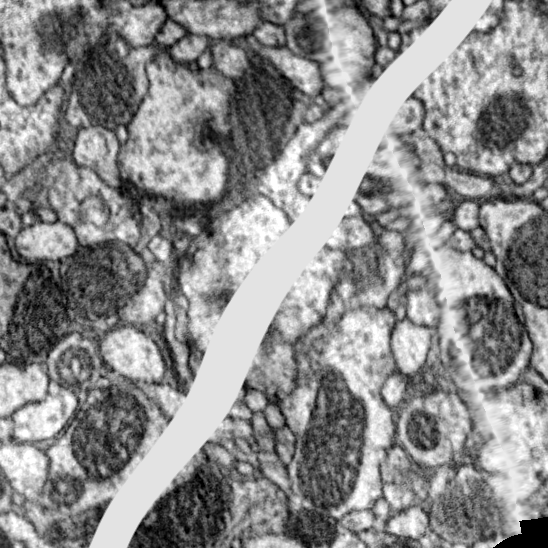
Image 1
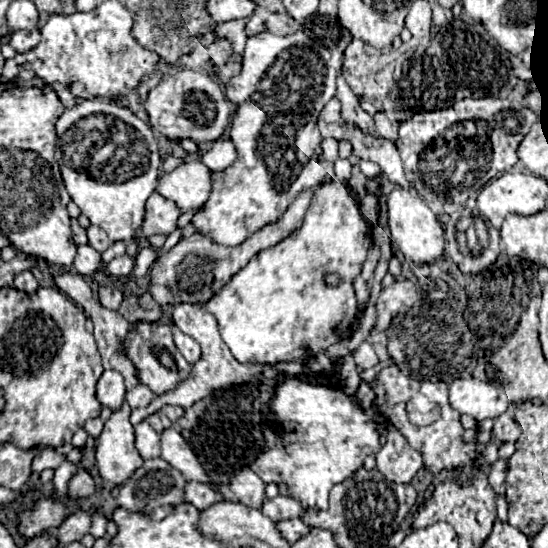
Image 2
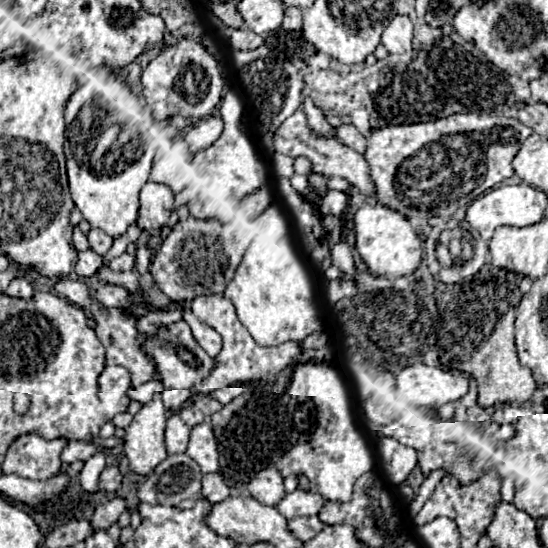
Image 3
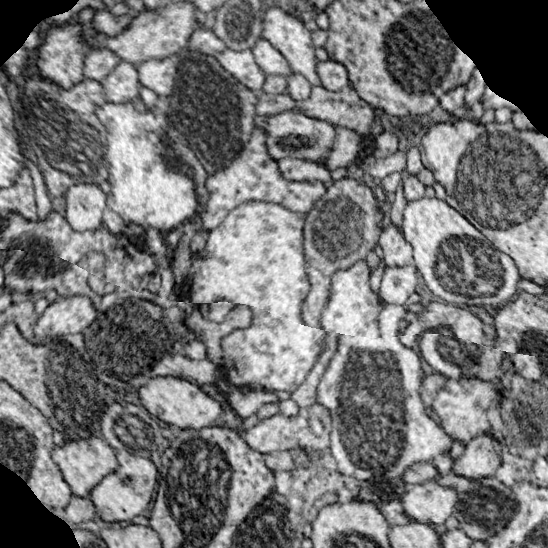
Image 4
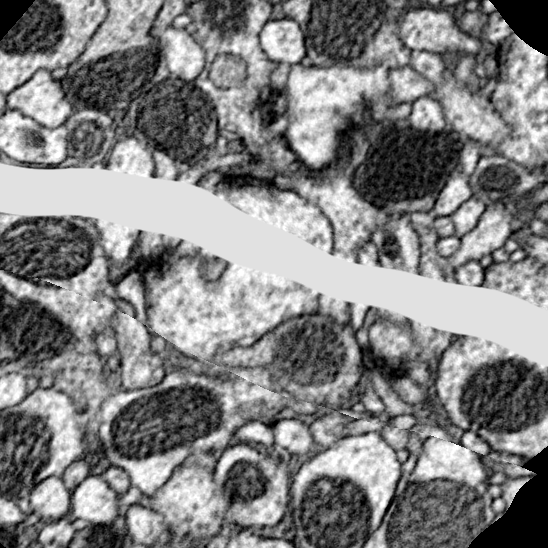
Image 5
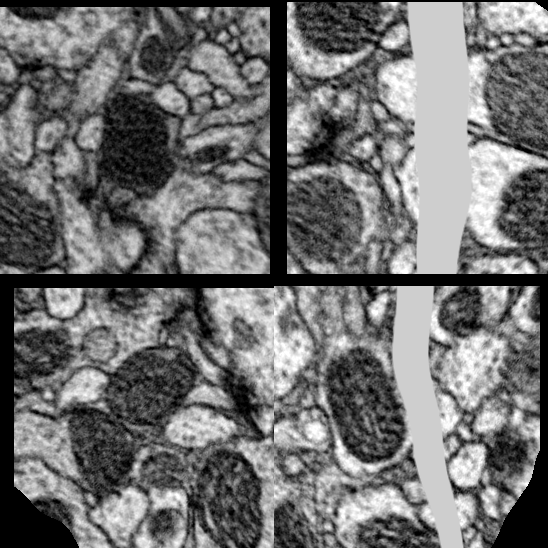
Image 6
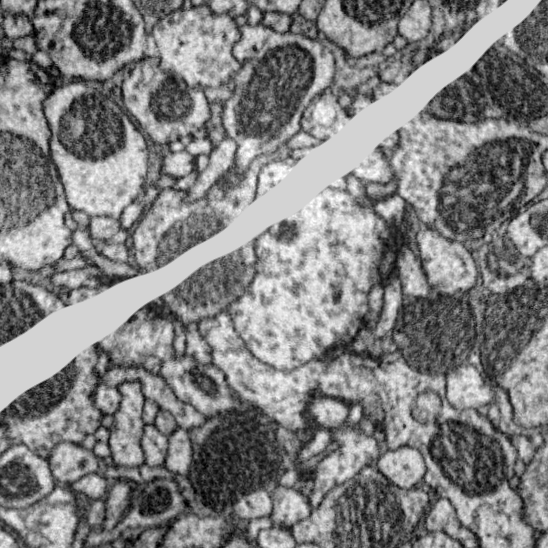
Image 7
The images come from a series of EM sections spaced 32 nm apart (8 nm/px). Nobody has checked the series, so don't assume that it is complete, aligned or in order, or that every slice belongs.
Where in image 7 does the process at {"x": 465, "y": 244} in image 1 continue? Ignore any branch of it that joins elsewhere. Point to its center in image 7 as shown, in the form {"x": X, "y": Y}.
{"x": 101, "y": 228}

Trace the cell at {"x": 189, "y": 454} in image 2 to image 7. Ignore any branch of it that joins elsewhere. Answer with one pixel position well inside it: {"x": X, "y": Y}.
{"x": 180, "y": 458}

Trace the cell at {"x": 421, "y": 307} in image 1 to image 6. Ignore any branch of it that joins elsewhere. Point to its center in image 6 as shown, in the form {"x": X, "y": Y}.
{"x": 399, "y": 231}

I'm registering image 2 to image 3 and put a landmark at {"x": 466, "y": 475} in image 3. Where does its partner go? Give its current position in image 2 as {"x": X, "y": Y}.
{"x": 464, "y": 485}

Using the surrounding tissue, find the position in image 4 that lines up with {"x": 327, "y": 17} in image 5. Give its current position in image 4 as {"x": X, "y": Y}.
{"x": 64, "y": 154}

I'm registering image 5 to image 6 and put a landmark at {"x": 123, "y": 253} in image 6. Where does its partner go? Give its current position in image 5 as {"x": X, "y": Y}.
{"x": 305, "y": 135}

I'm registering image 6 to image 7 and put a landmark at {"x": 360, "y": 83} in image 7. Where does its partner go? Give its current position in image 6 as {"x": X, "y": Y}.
{"x": 316, "y": 480}

